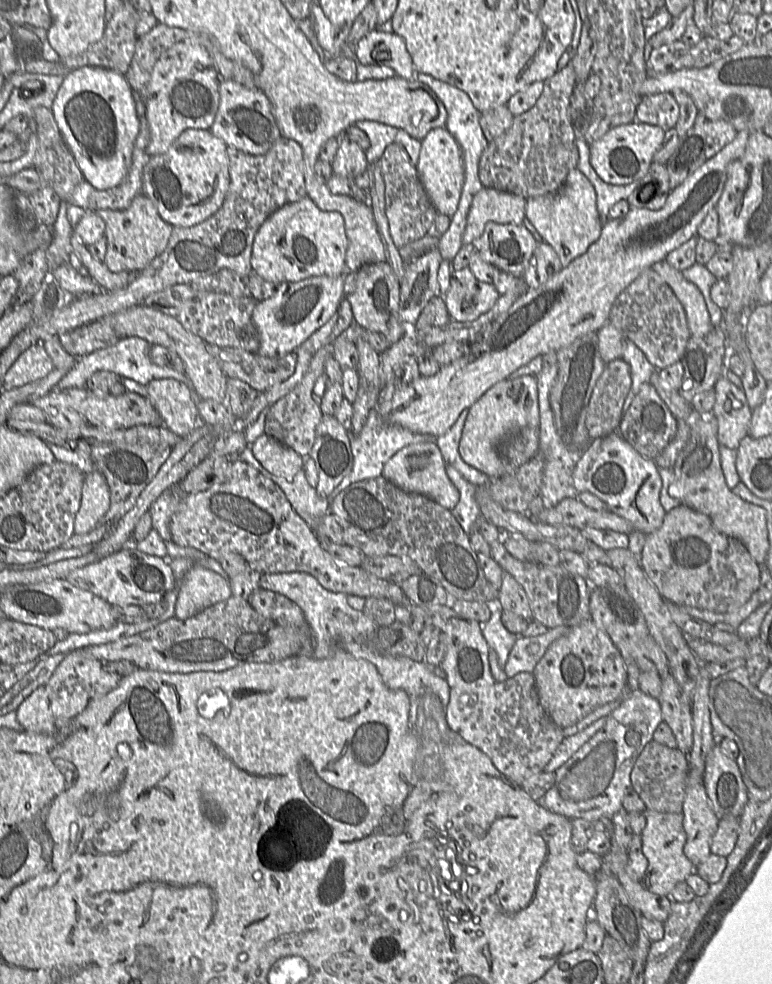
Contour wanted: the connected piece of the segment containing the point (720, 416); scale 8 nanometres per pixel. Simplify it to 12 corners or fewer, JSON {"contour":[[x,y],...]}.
{"contour":[[723,368],[711,414],[719,445],[737,450],[753,410]]}

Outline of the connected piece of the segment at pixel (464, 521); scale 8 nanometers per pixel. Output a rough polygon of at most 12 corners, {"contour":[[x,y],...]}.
{"contour":[[452,466],[446,472],[461,489],[459,501],[451,513],[470,534],[480,516],[475,498],[478,486],[464,479]]}

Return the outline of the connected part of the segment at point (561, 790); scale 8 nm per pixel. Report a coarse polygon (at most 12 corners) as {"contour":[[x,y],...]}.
{"contour":[[632,691],[555,771],[539,800],[570,819],[612,819],[663,721]]}

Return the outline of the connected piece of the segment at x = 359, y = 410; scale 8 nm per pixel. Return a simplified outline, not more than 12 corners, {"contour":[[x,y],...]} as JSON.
{"contour":[[356,323],[339,337],[355,343],[359,386],[350,434],[358,435],[381,389],[381,354]]}

